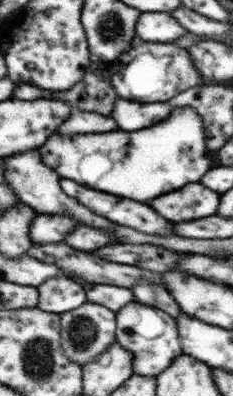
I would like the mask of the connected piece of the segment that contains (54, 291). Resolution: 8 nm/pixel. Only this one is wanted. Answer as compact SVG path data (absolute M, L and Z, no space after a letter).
M67 277L47 279L37 288L39 291L37 306L43 311L63 314L83 306L88 301L84 285L79 285Z

